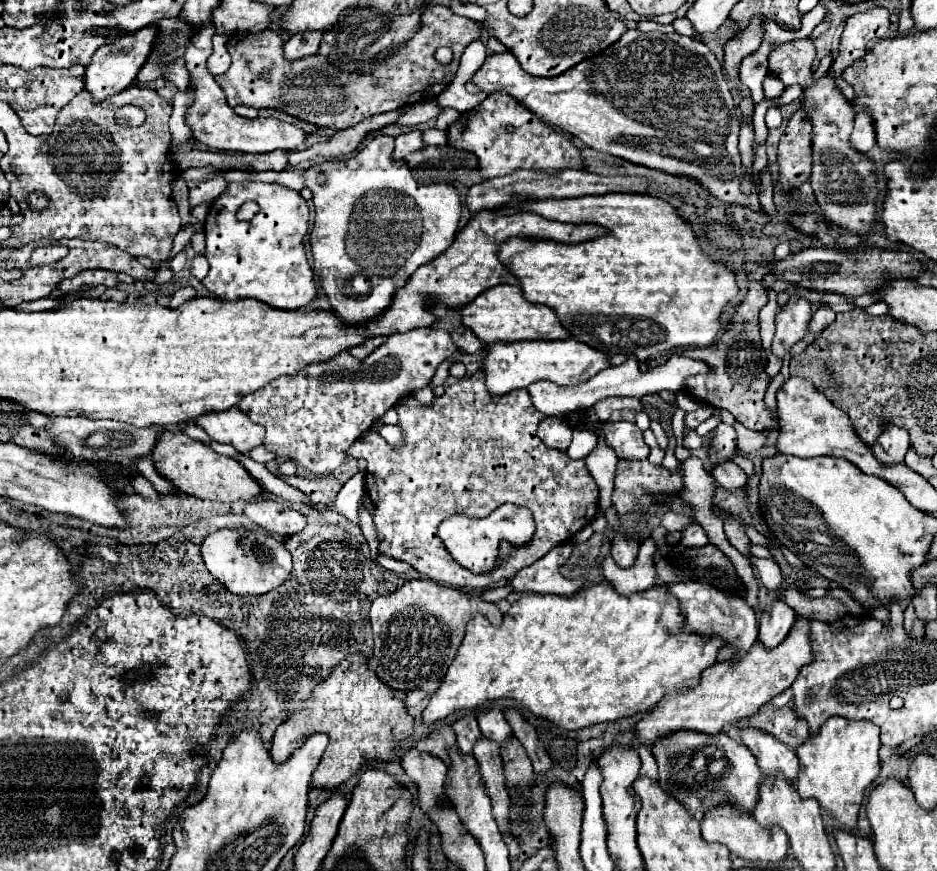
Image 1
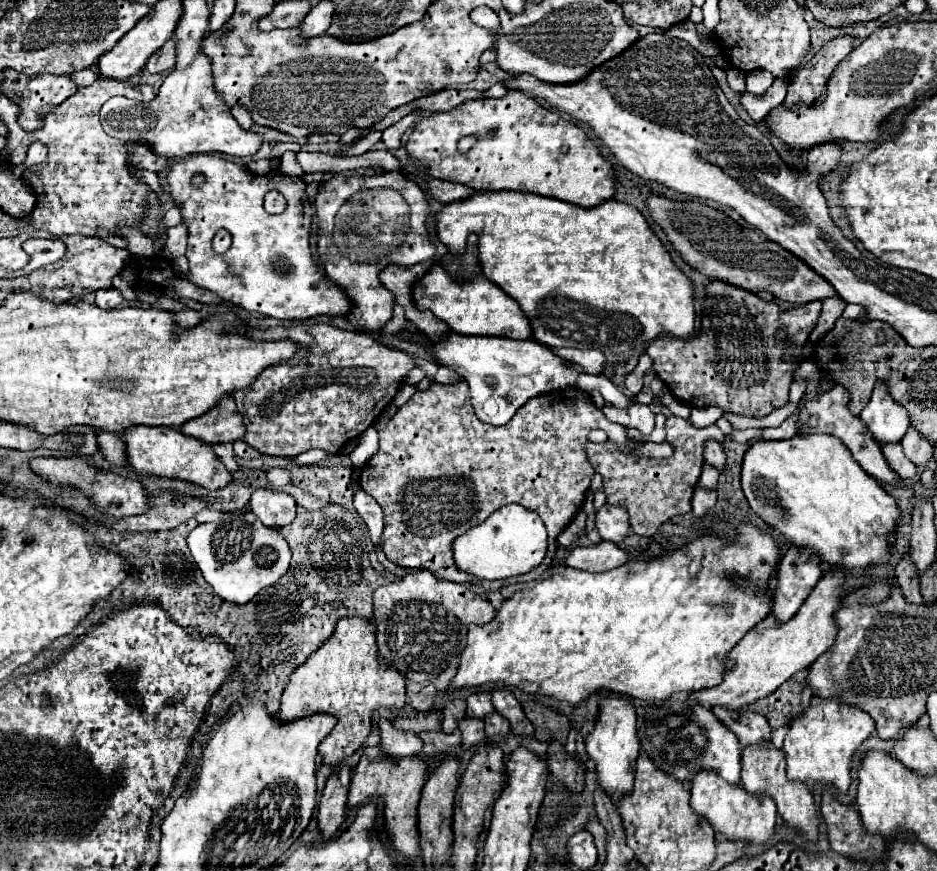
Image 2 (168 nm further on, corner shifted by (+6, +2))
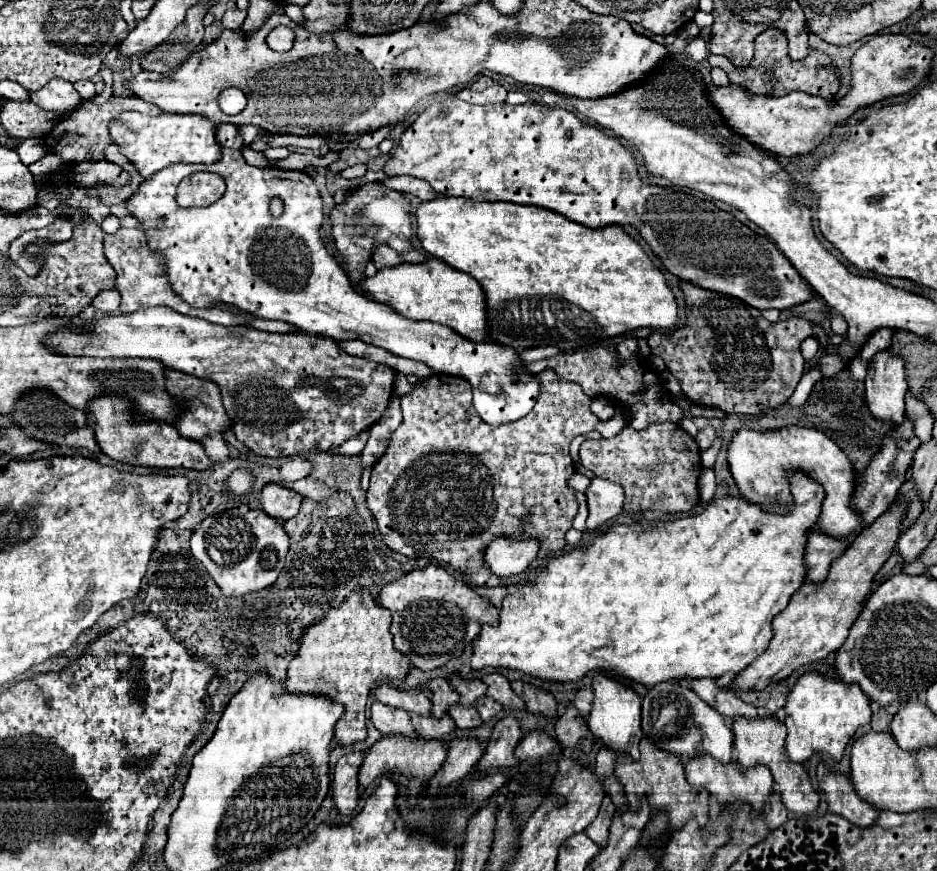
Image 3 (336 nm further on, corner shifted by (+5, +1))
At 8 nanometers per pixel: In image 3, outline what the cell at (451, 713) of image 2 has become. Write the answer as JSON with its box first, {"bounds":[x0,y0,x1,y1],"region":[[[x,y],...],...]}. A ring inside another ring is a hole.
{"bounds":[429,679,459,717],"region":[[[433,679],[429,681],[429,689],[433,691],[431,703],[433,703],[433,717],[443,717],[447,709],[455,703],[459,703],[459,693],[445,681],[445,679]]]}

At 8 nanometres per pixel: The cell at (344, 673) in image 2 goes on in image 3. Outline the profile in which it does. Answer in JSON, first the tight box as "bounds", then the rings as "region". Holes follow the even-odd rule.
{"bounds":[285,589,409,747],"region":[[[367,589],[351,593],[339,607],[331,609],[301,639],[301,649],[289,663],[285,689],[295,695],[321,695],[345,707],[335,727],[337,747],[351,747],[367,737],[365,705],[373,687],[387,681],[403,681],[409,675],[409,661],[393,647],[389,633],[391,613],[383,609]]]}

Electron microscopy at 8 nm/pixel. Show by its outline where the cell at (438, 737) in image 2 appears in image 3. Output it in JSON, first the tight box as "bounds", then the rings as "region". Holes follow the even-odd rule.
{"bounds":[411,715,457,739],"region":[[[413,715],[411,721],[413,721],[413,727],[421,739],[445,739],[447,735],[451,735],[457,729],[455,721],[451,721],[449,715],[445,715],[441,719]]]}

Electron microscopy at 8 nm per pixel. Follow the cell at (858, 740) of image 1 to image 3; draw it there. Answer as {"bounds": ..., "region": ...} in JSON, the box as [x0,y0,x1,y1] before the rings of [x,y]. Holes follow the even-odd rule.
{"bounds":[785,673,871,763],"region":[[[805,673],[785,703],[787,727],[787,755],[795,763],[805,763],[813,755],[829,755],[841,761],[845,747],[857,733],[871,721],[871,707],[859,685],[847,685],[835,679],[825,679],[819,673]]]}

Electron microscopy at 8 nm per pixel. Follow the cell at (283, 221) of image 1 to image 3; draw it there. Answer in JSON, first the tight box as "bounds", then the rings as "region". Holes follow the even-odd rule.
{"bounds":[127,149,539,427],"region":[[[223,149],[221,159],[211,165],[171,165],[167,169],[161,169],[159,173],[153,173],[127,201],[127,211],[135,215],[141,221],[141,227],[149,233],[149,247],[153,251],[163,253],[167,261],[167,277],[175,293],[193,307],[209,307],[213,301],[231,303],[261,319],[279,319],[299,327],[301,331],[327,335],[337,341],[361,339],[375,347],[387,349],[397,357],[421,361],[429,365],[435,373],[447,373],[467,379],[473,389],[475,411],[485,423],[493,427],[521,419],[533,409],[539,397],[539,375],[527,373],[527,365],[515,349],[507,349],[507,345],[495,345],[493,341],[467,341],[459,333],[451,331],[451,327],[433,321],[411,321],[401,313],[395,313],[395,309],[391,309],[389,305],[375,303],[373,299],[353,289],[347,273],[323,247],[323,241],[319,237],[323,221],[323,203],[313,179],[303,171],[285,171],[279,167],[251,167],[243,159],[241,151]],[[197,171],[211,171],[221,175],[225,179],[227,191],[219,201],[209,207],[179,207],[175,201],[177,185]],[[273,197],[281,197],[285,203],[285,211],[279,219],[273,219],[269,215],[269,199]],[[159,217],[167,219],[167,225],[161,231],[155,229]]]}

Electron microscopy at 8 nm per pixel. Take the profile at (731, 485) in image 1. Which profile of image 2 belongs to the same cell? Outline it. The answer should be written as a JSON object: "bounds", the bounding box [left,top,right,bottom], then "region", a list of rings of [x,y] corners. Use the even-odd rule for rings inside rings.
{"bounds":[704,440,726,470],"region":[[[706,440],[706,446],[704,446],[704,460],[708,464],[712,464],[714,468],[722,470],[726,466],[726,454],[724,454],[724,448],[720,442],[716,440]]]}

